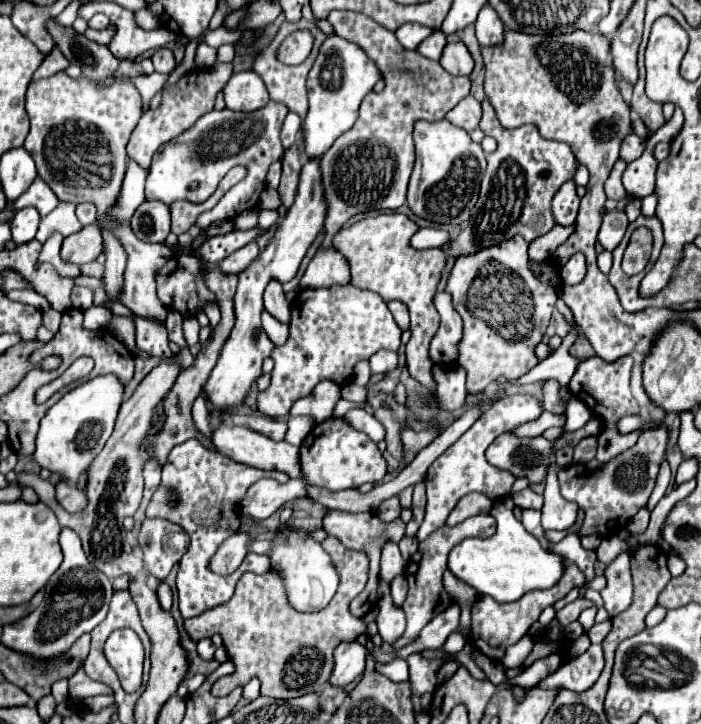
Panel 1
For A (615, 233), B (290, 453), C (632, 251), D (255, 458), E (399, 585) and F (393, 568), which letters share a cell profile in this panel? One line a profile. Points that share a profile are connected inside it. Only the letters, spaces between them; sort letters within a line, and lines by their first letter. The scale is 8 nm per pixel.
A
B D
C
E
F

